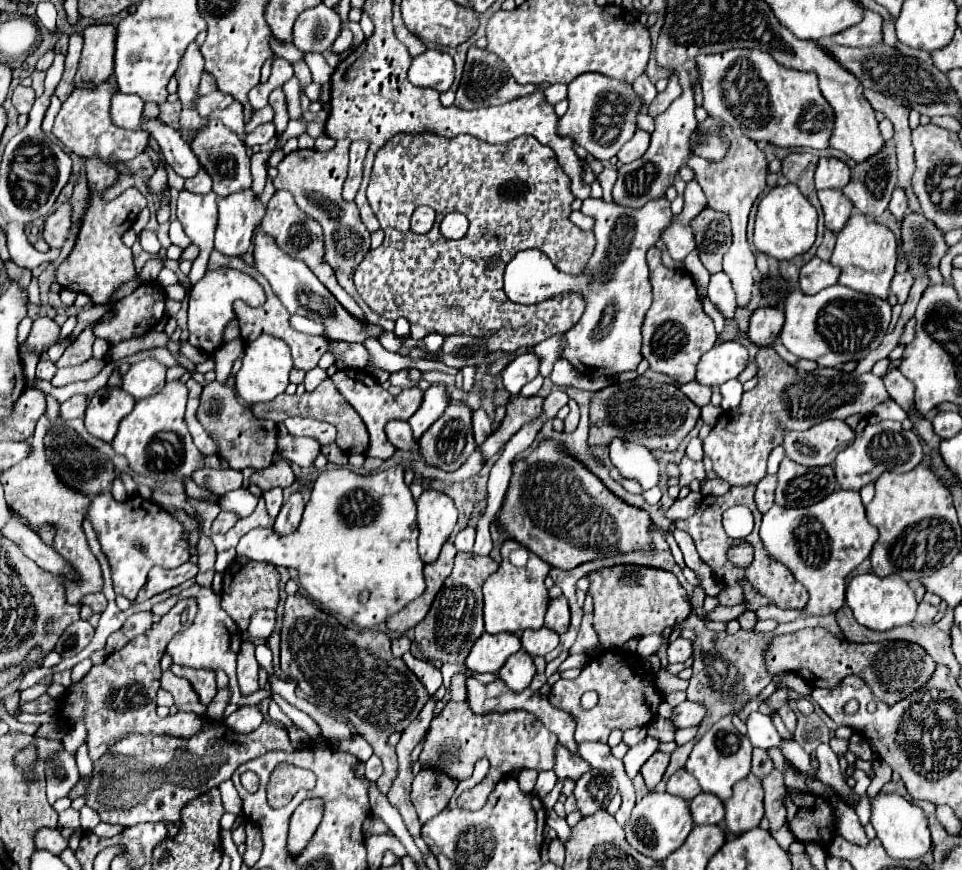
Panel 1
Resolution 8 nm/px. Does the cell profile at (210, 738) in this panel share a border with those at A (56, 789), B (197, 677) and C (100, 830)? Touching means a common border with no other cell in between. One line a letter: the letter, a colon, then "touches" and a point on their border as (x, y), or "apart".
A: touches (73, 787)
B: touches (191, 686)
C: touches (112, 824)

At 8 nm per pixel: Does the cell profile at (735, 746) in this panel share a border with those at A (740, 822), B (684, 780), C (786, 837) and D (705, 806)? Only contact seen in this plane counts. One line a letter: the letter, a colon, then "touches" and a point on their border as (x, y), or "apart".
A: touches (734, 784)
B: touches (694, 777)
C: apart
D: touches (713, 793)

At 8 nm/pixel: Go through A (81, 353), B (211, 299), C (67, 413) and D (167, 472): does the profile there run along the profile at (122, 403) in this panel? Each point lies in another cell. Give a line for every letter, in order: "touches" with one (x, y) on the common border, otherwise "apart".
A: apart
B: apart
C: touches (86, 407)
D: touches (122, 420)

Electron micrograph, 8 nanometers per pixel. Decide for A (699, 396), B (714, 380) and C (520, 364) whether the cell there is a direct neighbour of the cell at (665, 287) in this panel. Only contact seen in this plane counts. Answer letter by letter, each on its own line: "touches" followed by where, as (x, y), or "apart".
A: touches (686, 382)
B: touches (701, 357)
C: apart

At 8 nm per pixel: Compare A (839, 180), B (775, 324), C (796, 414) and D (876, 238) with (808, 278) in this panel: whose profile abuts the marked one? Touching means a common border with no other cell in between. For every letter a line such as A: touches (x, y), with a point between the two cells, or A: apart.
A: apart
B: apart
C: apart
D: touches (836, 267)

